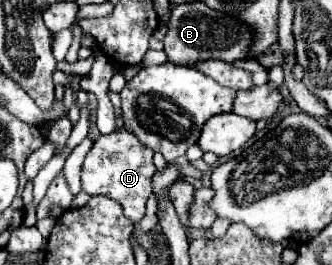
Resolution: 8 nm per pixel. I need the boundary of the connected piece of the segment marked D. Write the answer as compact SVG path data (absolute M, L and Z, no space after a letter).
M113 132L109 136L99 136L99 144L91 148L83 162L81 186L89 196L103 194L117 200L123 206L123 212L133 224L137 224L145 214L145 202L151 196L151 176L155 174L153 150L139 144L139 140L127 132Z

